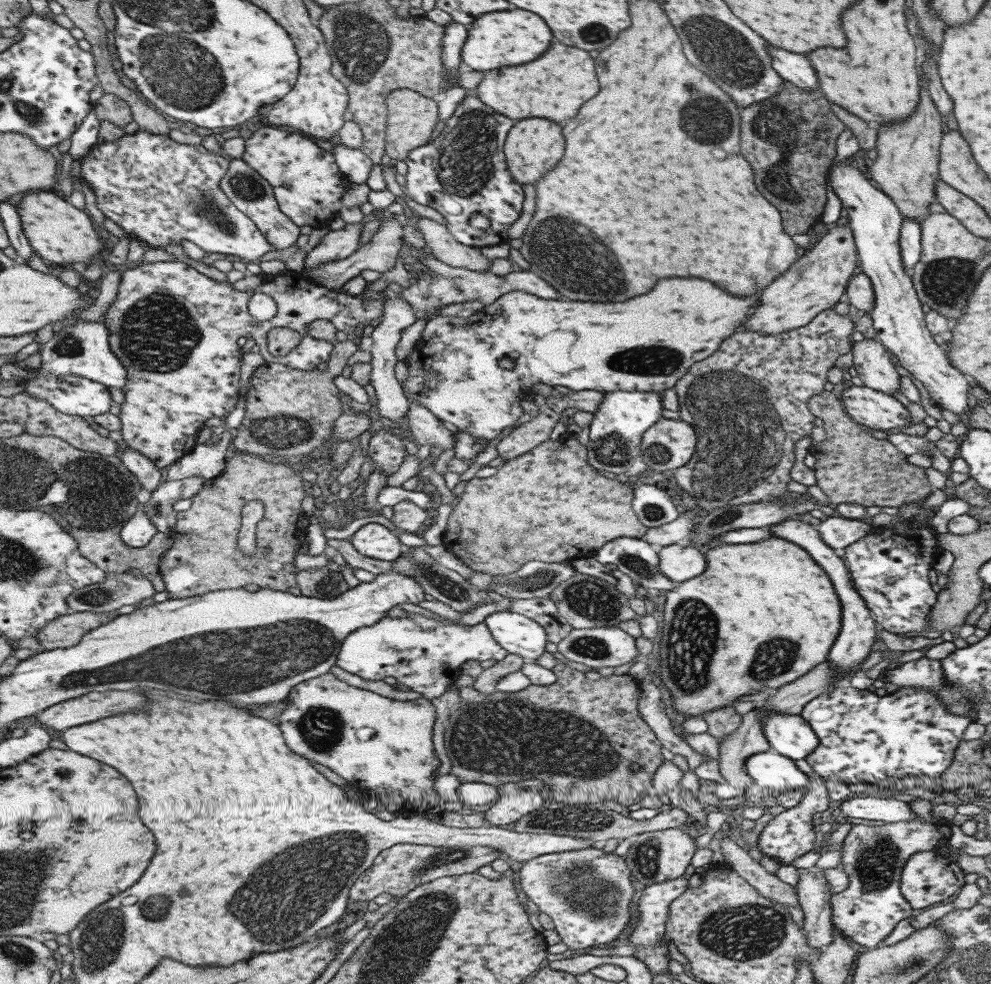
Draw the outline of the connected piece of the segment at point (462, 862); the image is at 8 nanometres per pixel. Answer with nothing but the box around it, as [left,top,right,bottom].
[348,843,505,900]

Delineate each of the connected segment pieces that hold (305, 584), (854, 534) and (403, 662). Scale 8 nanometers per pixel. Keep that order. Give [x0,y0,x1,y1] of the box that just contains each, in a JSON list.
[[295,566,348,598],[818,514,871,550],[335,613,507,700]]

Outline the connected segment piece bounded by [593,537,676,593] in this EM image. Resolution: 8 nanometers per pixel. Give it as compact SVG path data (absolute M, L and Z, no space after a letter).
M621 537L603 544L593 553L602 565L613 566L643 588L670 591L676 583L662 576L657 563L657 549L640 538Z

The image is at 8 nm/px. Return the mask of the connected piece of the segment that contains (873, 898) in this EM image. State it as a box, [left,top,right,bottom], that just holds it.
[829,799,951,948]

